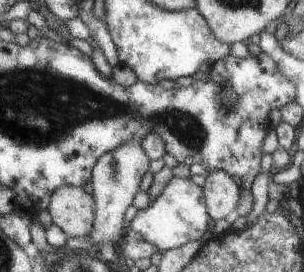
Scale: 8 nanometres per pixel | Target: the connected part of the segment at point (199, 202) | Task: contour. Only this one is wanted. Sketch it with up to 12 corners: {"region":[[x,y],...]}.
{"region":[[175,176],[130,227],[164,252],[207,238],[203,186]]}

